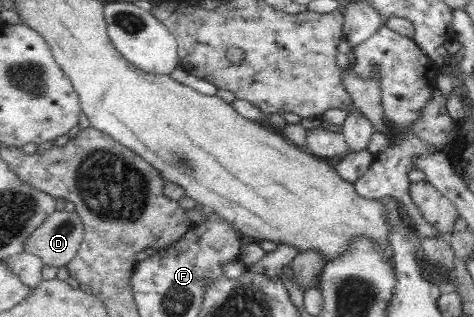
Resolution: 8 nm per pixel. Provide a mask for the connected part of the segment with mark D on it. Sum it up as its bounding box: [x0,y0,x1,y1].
[25,210,85,267]

